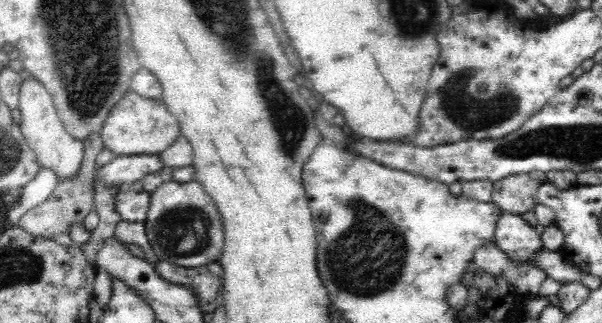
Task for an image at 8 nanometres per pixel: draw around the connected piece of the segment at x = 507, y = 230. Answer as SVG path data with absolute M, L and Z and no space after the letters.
M500 215L493 243L515 262L530 262L530 256L543 248L541 235L520 215Z

